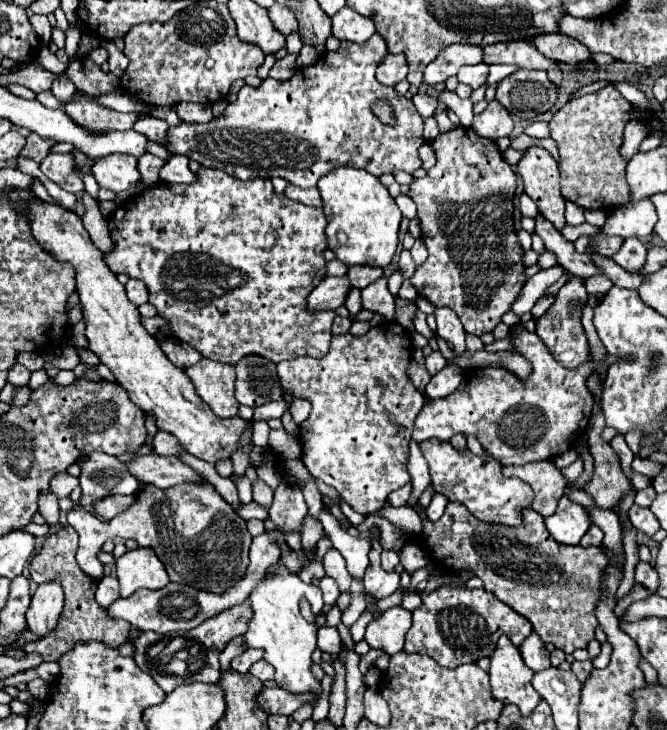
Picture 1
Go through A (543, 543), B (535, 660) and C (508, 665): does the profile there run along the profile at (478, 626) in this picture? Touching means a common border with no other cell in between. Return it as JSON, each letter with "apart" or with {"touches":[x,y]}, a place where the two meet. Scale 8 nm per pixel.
{"A":{"touches":[510,607]},"B":{"touches":[525,638]},"C":{"touches":[499,638]}}

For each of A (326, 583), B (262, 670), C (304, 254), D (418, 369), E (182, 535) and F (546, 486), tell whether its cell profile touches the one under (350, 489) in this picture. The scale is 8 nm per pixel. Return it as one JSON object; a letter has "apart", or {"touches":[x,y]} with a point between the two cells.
{"A":"apart","B":"apart","C":{"touches":[308,355]},"D":{"touches":[410,379]},"E":"apart","F":"apart"}

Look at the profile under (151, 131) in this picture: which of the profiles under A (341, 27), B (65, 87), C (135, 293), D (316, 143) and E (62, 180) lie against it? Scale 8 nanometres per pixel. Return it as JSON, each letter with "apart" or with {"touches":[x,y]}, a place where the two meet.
{"A":"apart","B":"apart","C":"apart","D":{"touches":[167,135]},"E":"apart"}

